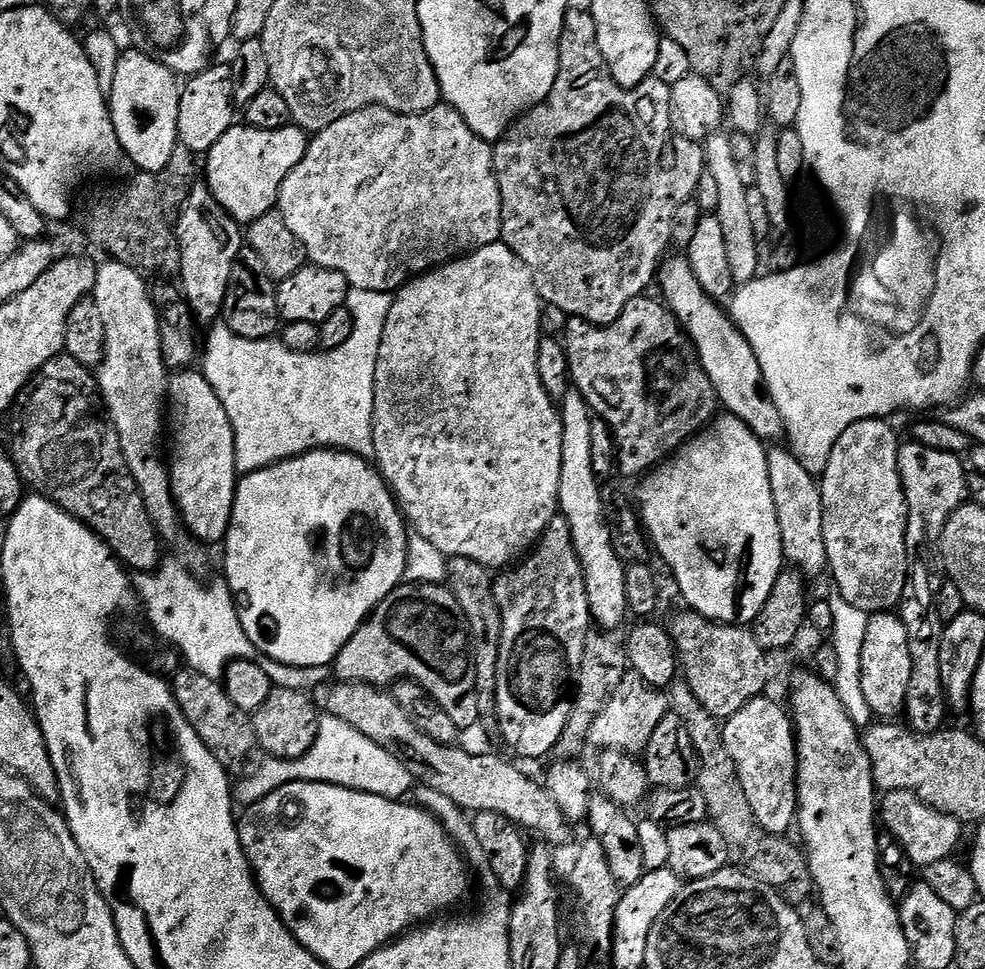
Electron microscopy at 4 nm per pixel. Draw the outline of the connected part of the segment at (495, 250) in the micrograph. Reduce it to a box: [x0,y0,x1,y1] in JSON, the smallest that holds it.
[372,242,562,570]

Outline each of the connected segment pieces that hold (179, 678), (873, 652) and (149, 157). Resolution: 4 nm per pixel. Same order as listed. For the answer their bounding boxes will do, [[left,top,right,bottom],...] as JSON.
[[172,667,258,777],[861,611,911,718],[107,51,182,174]]

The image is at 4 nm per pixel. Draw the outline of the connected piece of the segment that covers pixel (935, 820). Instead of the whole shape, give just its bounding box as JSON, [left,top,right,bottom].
[882,790,960,870]

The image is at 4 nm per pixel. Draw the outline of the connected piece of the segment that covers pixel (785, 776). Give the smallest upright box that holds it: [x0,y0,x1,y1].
[722,696,796,836]

